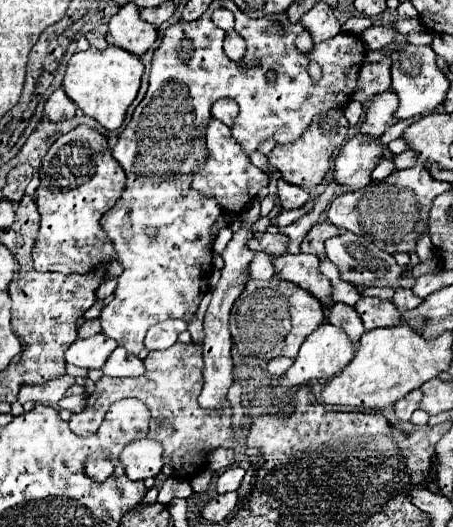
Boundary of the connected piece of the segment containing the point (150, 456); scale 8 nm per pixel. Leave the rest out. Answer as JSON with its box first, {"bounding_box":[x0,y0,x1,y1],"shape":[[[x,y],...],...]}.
{"bounding_box":[121,438,163,480],"shape":[[[143,438],[131,442],[123,452],[121,452],[121,462],[125,466],[125,474],[129,480],[147,480],[155,478],[161,472],[163,460],[161,460],[163,448],[155,444],[155,440]]]}

